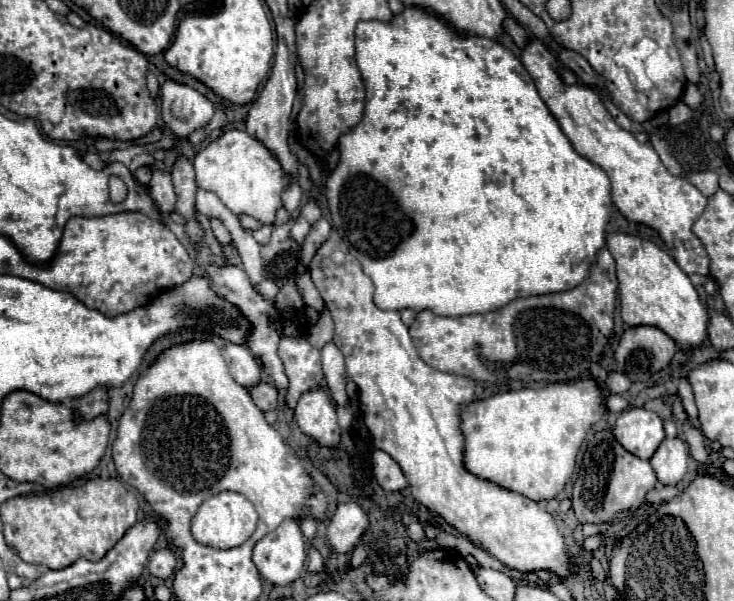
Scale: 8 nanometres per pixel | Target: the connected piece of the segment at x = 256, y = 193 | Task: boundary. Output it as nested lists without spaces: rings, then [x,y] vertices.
[[[239,129],[225,131],[219,139],[211,141],[197,153],[193,165],[197,173],[197,187],[213,191],[237,217],[243,213],[261,223],[273,223],[275,211],[281,207],[281,189],[285,187],[285,177],[277,159],[257,139]]]

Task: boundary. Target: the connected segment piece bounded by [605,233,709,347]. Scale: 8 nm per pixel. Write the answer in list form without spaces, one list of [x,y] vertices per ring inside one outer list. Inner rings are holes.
[[[611,233],[605,241],[616,263],[621,319],[627,325],[659,327],[681,347],[701,345],[707,337],[709,315],[689,277],[679,269],[675,259],[655,243],[627,233]]]

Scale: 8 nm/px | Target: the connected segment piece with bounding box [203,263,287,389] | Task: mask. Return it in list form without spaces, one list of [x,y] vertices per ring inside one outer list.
[[[209,263],[209,265],[203,267],[203,271],[205,271],[205,277],[209,277],[209,279],[213,281],[213,293],[217,293],[217,297],[225,297],[225,301],[229,301],[231,305],[237,305],[237,309],[241,309],[241,315],[251,323],[251,333],[249,333],[245,345],[247,345],[247,347],[251,349],[251,353],[259,359],[263,371],[275,381],[277,389],[287,389],[287,375],[285,375],[283,363],[281,363],[281,359],[279,359],[279,355],[277,355],[277,345],[279,345],[281,337],[279,337],[279,333],[275,331],[275,325],[273,325],[273,321],[271,321],[271,317],[275,315],[273,303],[265,301],[265,299],[251,287],[251,283],[249,283],[249,279],[247,279],[247,273],[245,273],[243,269],[239,269],[239,267],[227,267],[227,269],[223,269],[223,267],[215,265],[215,263]]]

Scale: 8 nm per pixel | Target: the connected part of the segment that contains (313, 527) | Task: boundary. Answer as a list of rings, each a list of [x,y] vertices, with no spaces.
[[[303,517],[301,519],[301,531],[308,543],[313,542],[317,533],[317,521],[313,517]]]

